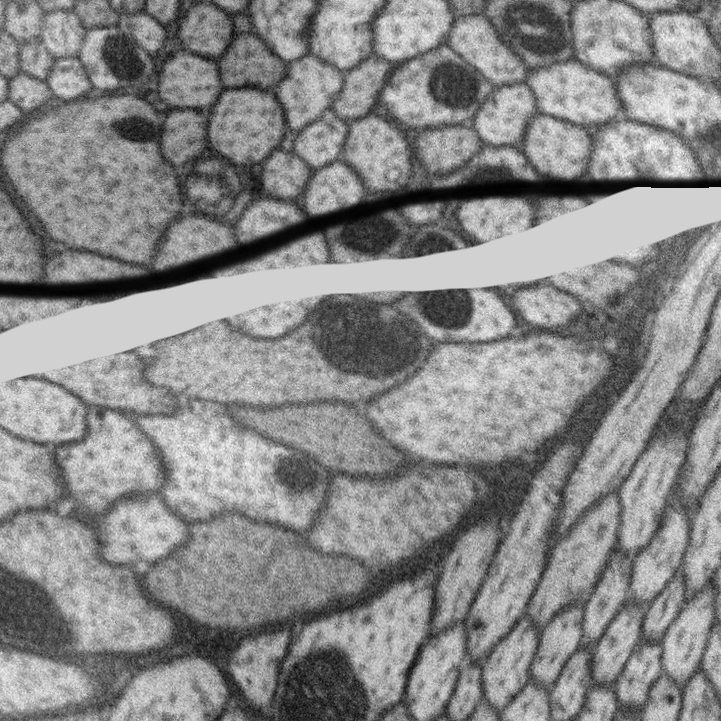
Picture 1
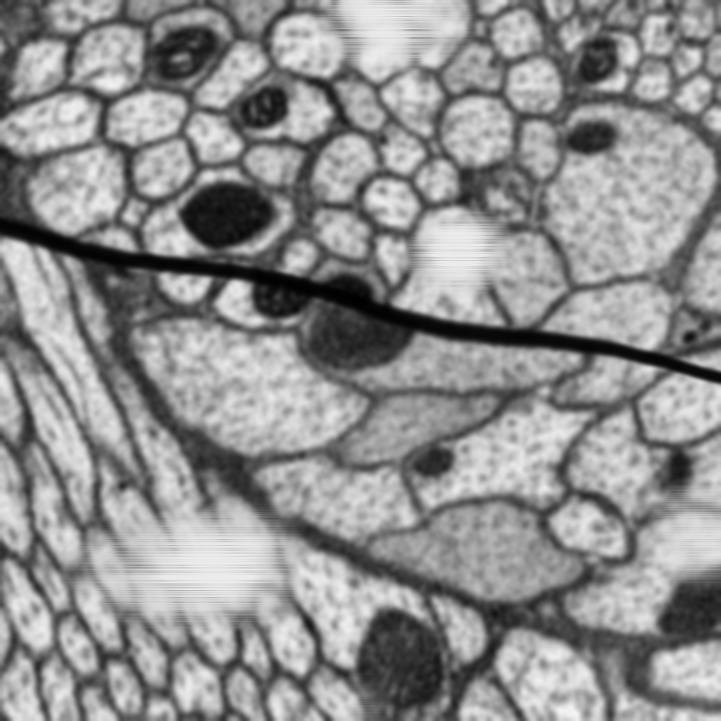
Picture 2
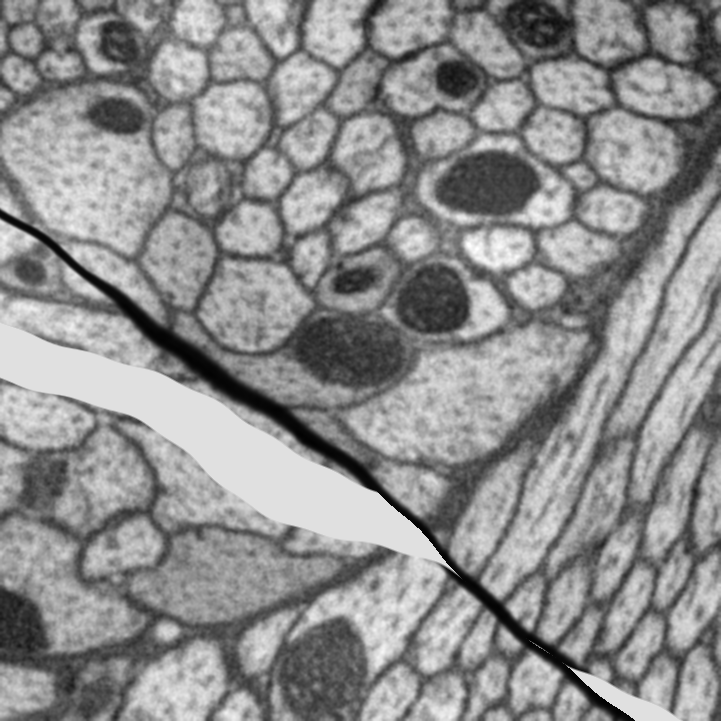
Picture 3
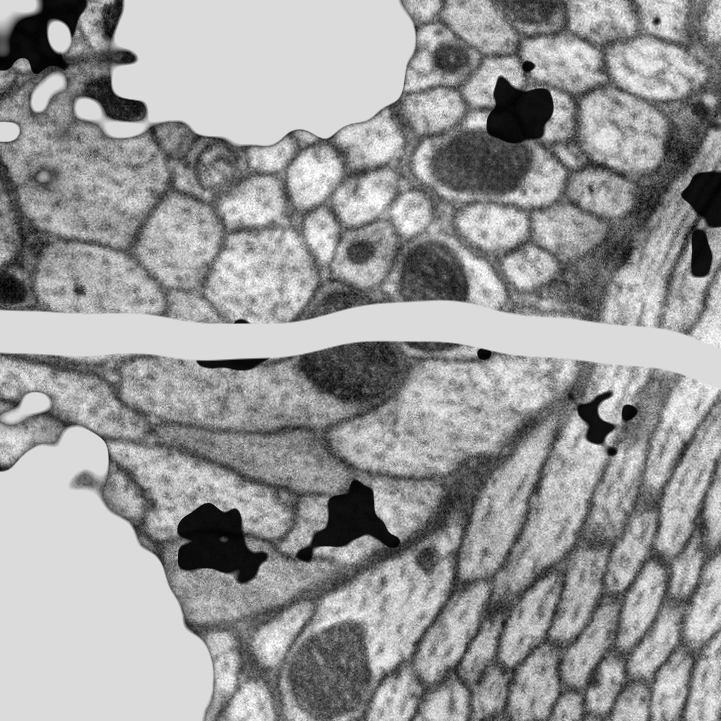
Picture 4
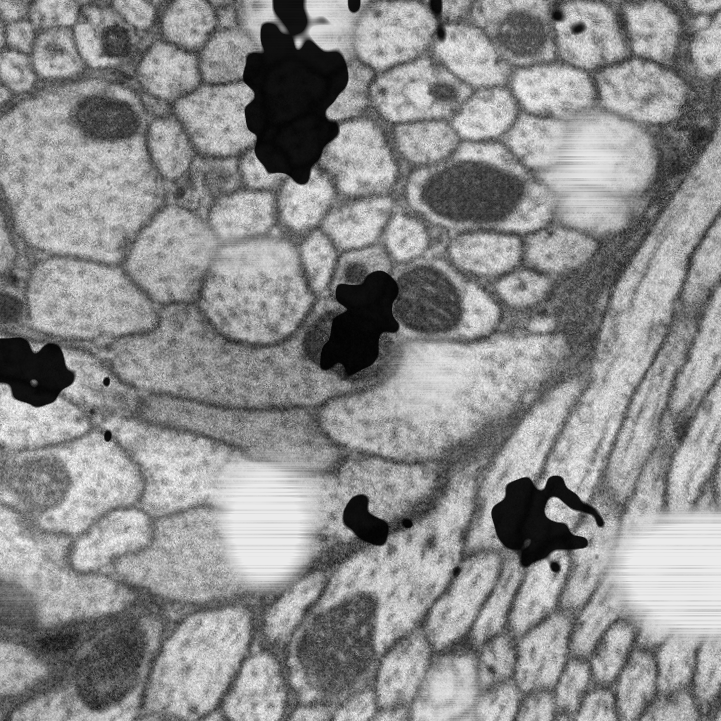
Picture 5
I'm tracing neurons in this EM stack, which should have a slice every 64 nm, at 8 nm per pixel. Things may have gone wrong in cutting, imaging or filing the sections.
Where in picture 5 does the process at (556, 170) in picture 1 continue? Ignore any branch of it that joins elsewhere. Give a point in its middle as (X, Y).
(540, 143)

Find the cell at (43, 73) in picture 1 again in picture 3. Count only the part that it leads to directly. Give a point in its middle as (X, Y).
(27, 39)

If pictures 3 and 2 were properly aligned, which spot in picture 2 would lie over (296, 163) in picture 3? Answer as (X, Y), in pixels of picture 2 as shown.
(416, 170)

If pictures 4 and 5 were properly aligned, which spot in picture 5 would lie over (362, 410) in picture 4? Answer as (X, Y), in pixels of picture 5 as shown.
(363, 394)

